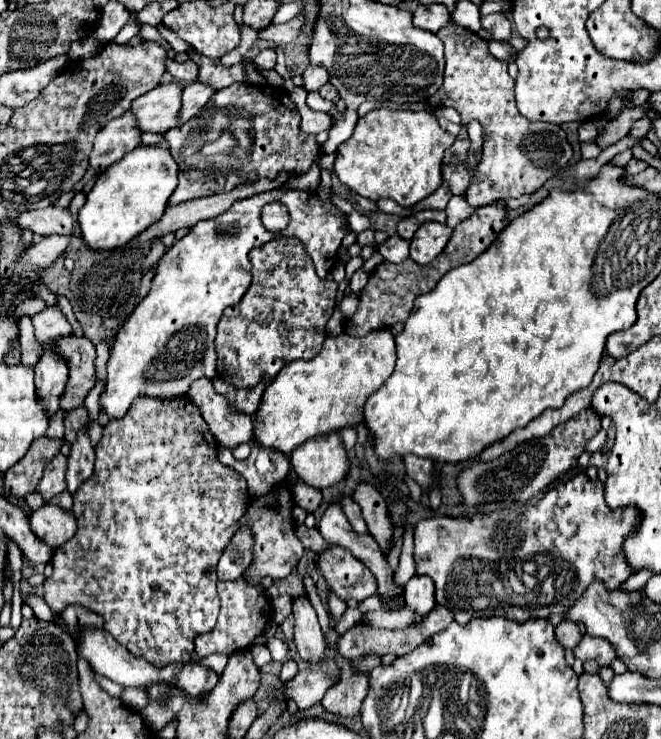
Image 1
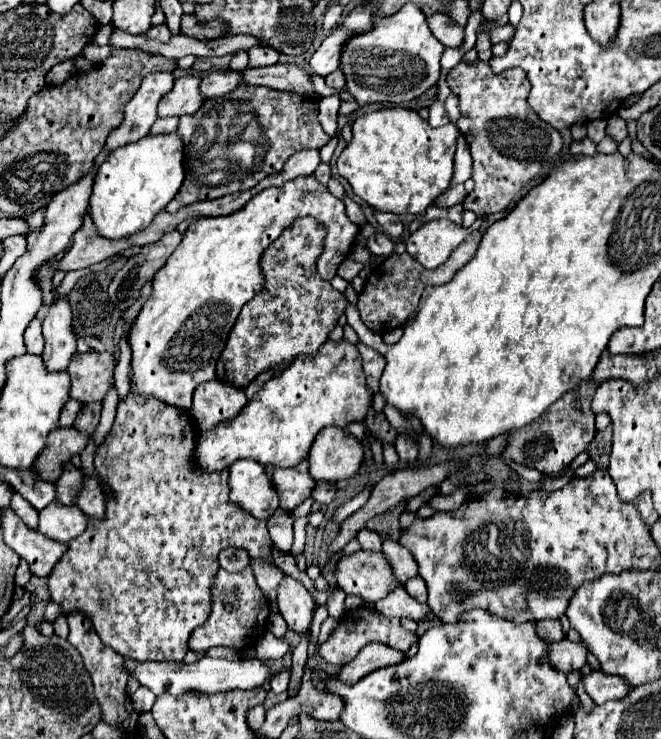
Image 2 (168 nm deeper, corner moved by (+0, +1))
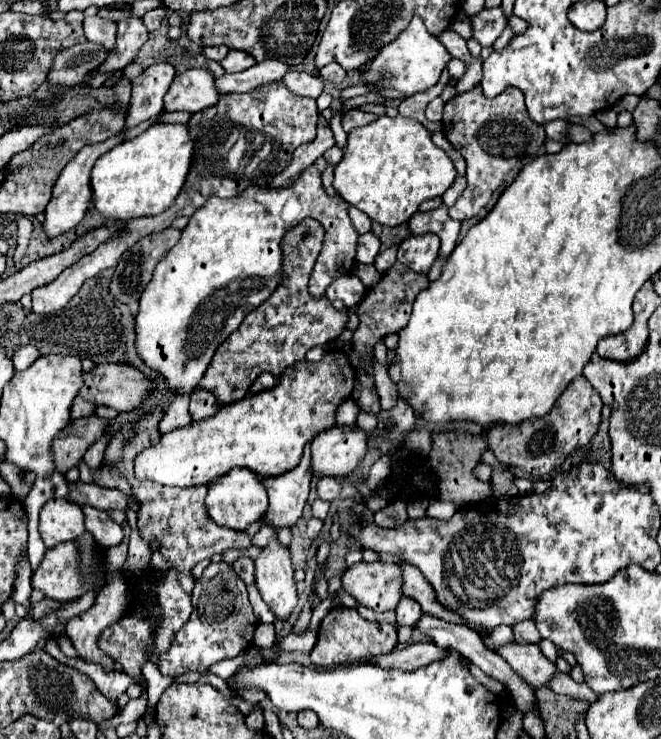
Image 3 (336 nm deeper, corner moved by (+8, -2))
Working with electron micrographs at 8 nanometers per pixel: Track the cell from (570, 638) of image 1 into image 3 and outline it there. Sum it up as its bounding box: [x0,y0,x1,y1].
[513,619,541,643]

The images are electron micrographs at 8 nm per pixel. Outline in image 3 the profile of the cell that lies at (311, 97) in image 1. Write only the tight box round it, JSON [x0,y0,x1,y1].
[361,17,453,95]

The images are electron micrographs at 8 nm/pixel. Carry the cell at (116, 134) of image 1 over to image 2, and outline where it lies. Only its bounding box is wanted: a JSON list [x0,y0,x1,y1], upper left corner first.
[105,74,173,152]

